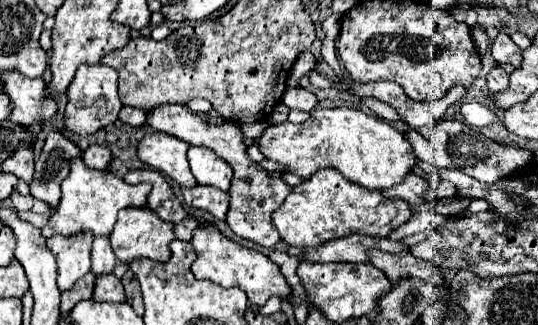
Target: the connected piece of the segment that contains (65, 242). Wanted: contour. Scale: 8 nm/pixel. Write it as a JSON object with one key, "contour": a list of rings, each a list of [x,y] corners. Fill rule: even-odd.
{"contour":[[[77,233],[75,237],[55,235],[47,239],[47,247],[57,261],[57,285],[61,291],[73,287],[77,279],[91,271],[93,233]]]}

